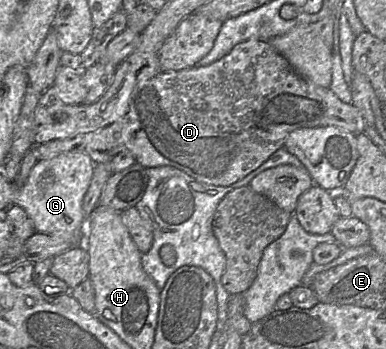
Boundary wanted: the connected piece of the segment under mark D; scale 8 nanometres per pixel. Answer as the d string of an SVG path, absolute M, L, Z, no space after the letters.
M247 40L235 45L227 55L207 66L194 66L180 71L160 72L154 77L140 82L130 95L127 112L114 123L90 133L77 135L73 138L51 140L44 144L34 145L33 148L39 160L51 159L63 153L83 152L89 155L94 163L110 162L115 155L123 150L128 150L134 155L136 163L139 163L146 168L171 166L185 172L187 175L202 183L214 186L230 186L257 169L273 153L284 147L285 140L292 131L299 128L325 126L335 126L346 132L357 135L364 132L364 119L358 108L352 103L342 102L329 87L325 88L314 85L300 76L292 68L288 60L278 53L268 41Z

